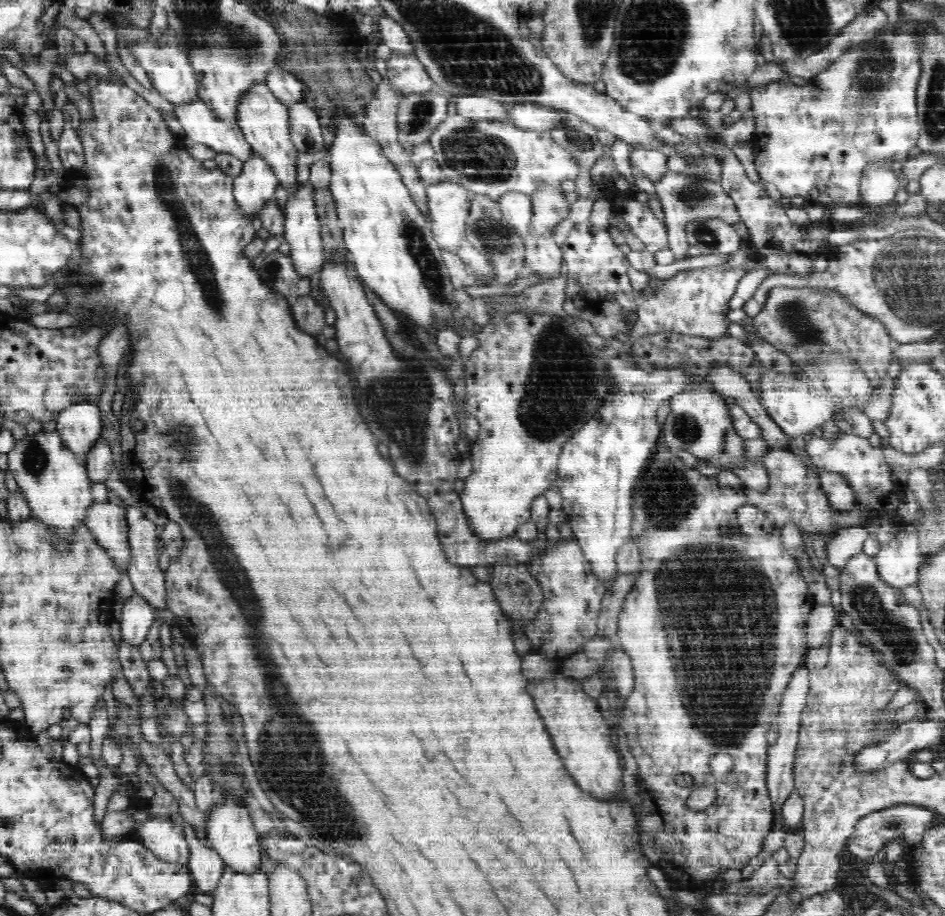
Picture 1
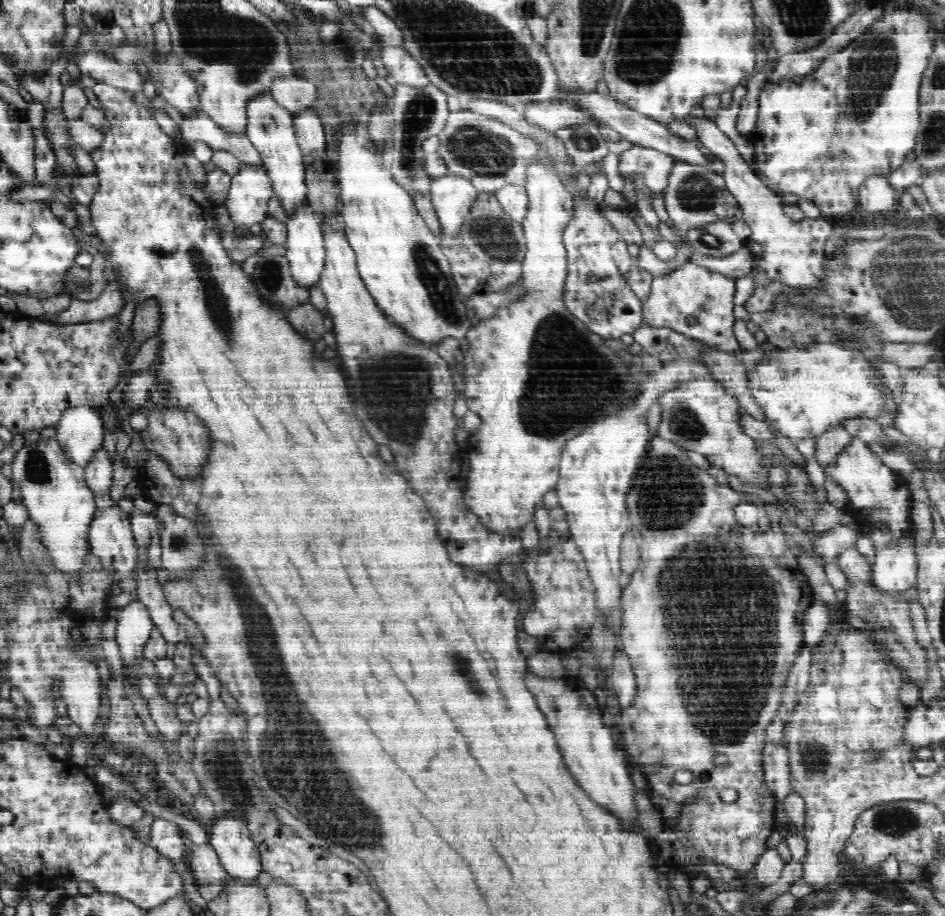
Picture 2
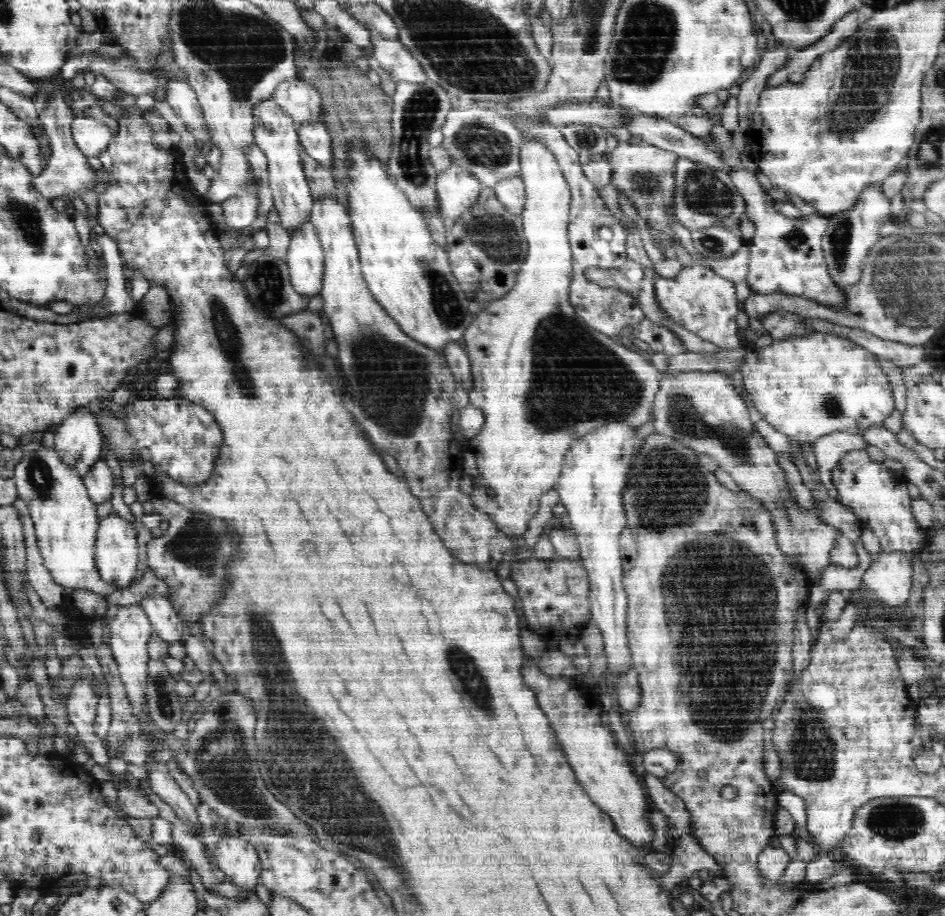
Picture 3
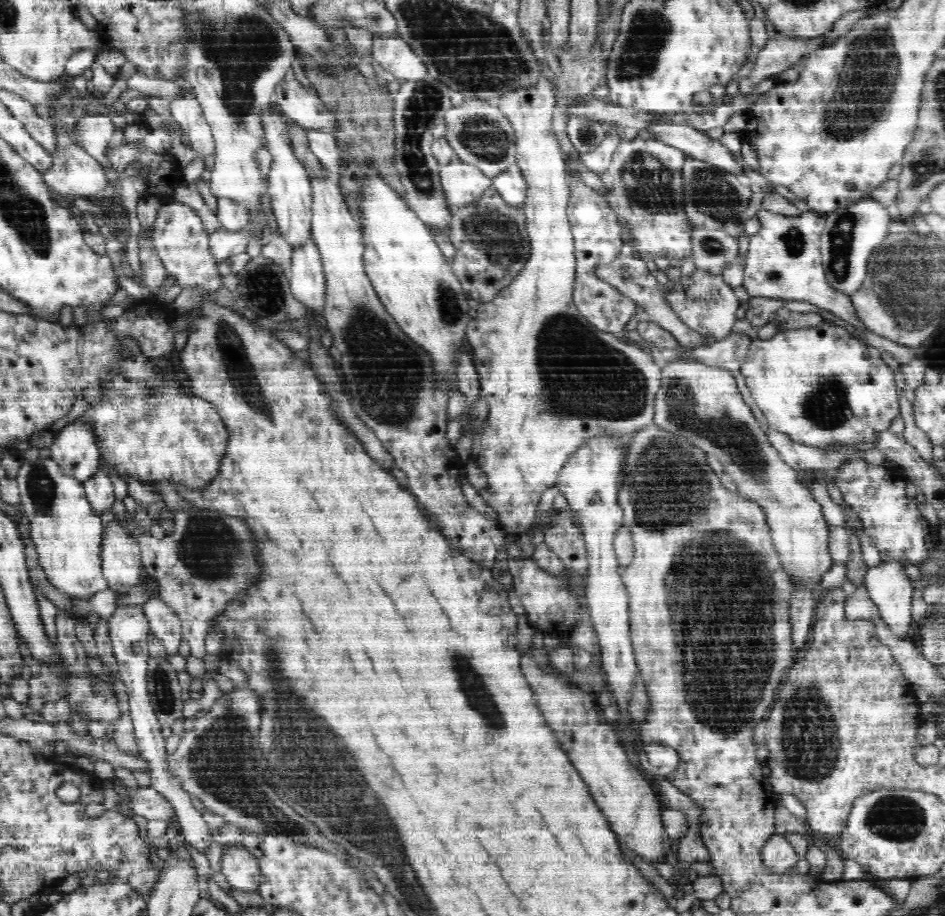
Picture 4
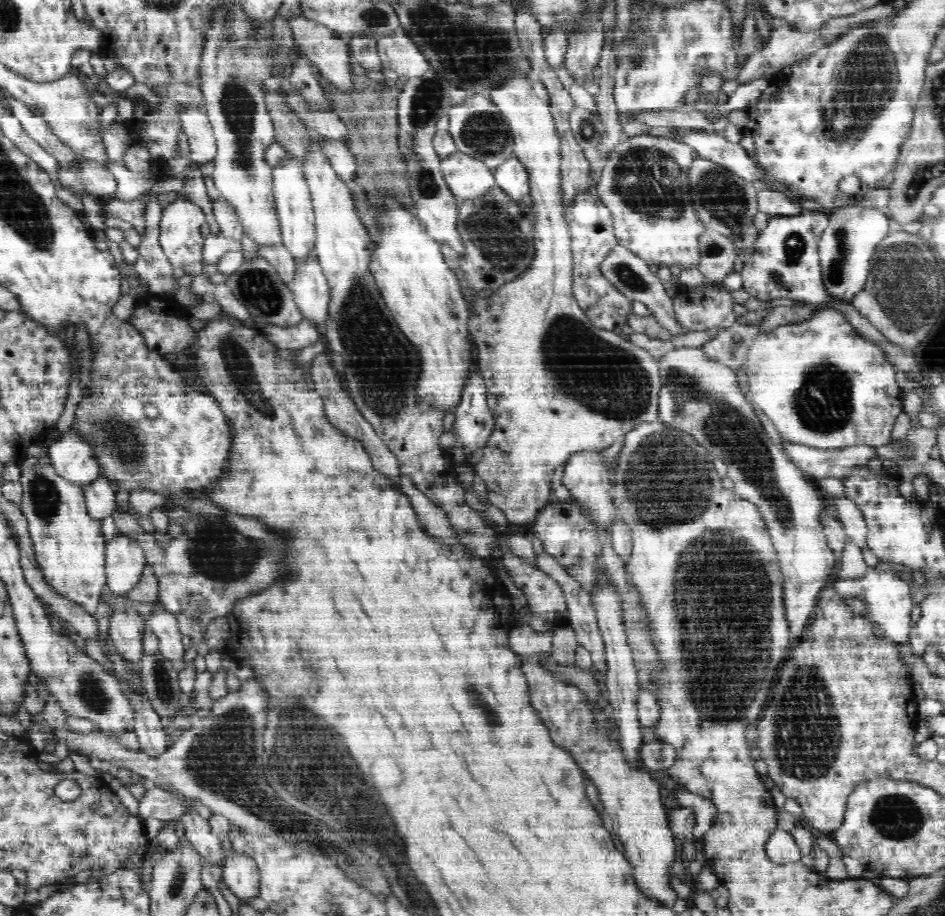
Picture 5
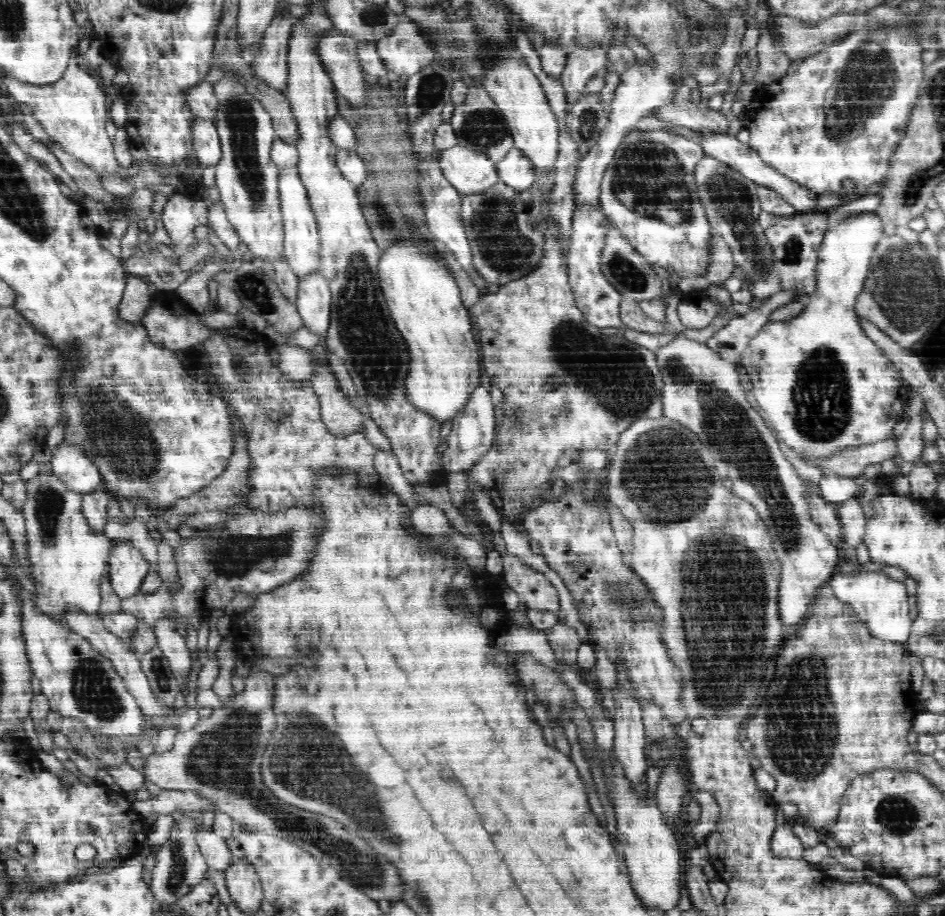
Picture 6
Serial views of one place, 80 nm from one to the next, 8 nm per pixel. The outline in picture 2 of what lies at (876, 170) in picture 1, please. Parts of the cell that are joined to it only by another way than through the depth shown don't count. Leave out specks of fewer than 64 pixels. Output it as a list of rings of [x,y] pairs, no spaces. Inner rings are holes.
[[[888,176],[886,178],[868,178],[866,184],[859,189],[860,206],[868,214],[876,212],[888,212],[897,206],[896,189],[890,186]]]

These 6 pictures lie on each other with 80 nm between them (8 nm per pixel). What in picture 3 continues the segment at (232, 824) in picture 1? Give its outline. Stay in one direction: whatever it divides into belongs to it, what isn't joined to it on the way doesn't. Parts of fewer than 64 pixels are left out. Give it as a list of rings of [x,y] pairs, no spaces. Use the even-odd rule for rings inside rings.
[[[237,834],[218,840],[214,850],[219,869],[240,888],[254,890],[262,863],[252,845]]]

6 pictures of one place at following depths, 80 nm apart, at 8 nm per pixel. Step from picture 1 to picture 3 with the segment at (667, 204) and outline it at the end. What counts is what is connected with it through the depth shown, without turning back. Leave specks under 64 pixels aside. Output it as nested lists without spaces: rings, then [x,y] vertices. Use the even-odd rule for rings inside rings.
[[[679,157],[674,171],[676,192],[673,194],[675,220],[688,229],[700,230],[709,226],[724,226],[733,230],[744,214],[744,195],[737,190],[729,171]]]

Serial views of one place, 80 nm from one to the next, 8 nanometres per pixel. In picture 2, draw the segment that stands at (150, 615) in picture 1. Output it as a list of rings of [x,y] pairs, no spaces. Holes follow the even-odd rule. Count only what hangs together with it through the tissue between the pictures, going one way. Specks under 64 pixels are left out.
[[[135,597],[126,606],[119,608],[118,618],[112,626],[116,628],[115,640],[121,652],[123,672],[126,672],[123,675],[136,690],[137,682],[142,676],[144,645],[148,642],[154,626],[148,607]]]

